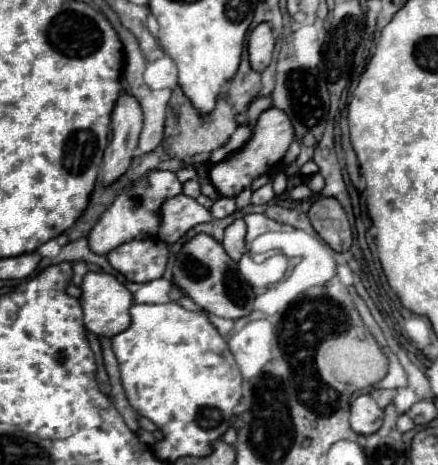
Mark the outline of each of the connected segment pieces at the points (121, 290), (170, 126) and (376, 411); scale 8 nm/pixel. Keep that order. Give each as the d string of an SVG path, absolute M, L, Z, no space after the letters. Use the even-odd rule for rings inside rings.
M87 272L81 284L81 308L85 316L85 328L97 336L115 336L131 324L129 308L133 306L133 294L121 284L113 274L107 272Z
M179 86L173 88L173 96L167 106L165 138L163 138L163 144L165 144L165 150L169 156L177 156L189 166L203 164L209 160L209 156L215 148L223 146L229 140L229 136L235 132L235 128L237 128L237 120L233 114L233 106L225 98L217 100L217 106L211 114L199 114L195 110L195 106L191 106L191 100L183 94L183 90Z
M361 394L353 400L349 424L357 434L369 436L375 430L379 430L381 422L383 422L383 410L377 406L377 402L369 394Z

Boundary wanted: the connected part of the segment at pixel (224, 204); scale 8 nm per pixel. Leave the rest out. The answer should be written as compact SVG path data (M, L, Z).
M219 198L215 200L215 204L211 206L211 214L215 218L225 218L229 214L235 212L235 200L233 198Z

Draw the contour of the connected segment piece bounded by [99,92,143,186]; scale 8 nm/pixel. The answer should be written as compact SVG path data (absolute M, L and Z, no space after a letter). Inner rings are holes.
M121 92L111 112L111 142L103 156L103 168L99 172L101 184L115 182L131 164L137 148L139 130L143 128L143 110L139 100L127 92Z

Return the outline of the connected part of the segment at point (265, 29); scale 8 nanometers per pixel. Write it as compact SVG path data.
M263 22L249 34L249 40L247 40L249 62L255 72L263 72L269 66L271 56L273 56L273 48L275 48L273 30L267 22Z

